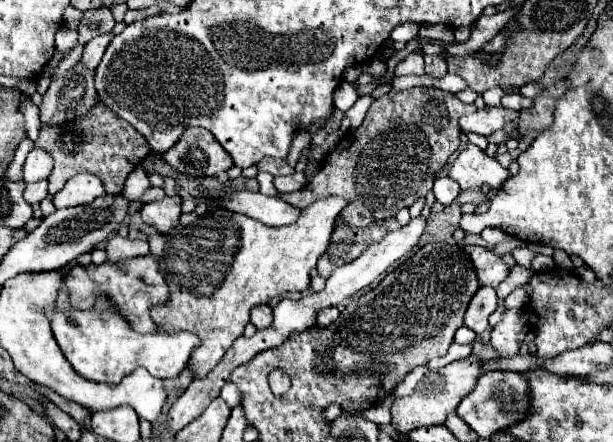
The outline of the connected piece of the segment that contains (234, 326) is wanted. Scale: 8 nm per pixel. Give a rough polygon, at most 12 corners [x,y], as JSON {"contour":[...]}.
{"contour":[[346,201],[294,225],[226,209],[150,235],[164,333],[200,337],[194,379],[250,309],[310,289]]}

